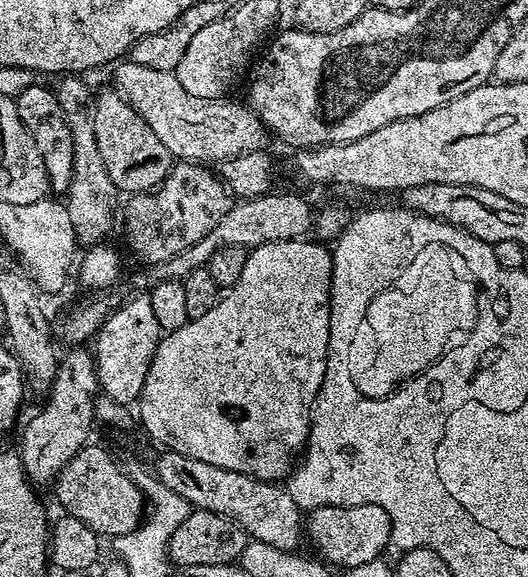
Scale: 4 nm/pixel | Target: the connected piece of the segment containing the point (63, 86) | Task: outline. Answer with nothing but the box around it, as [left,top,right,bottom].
[54,75,118,246]

